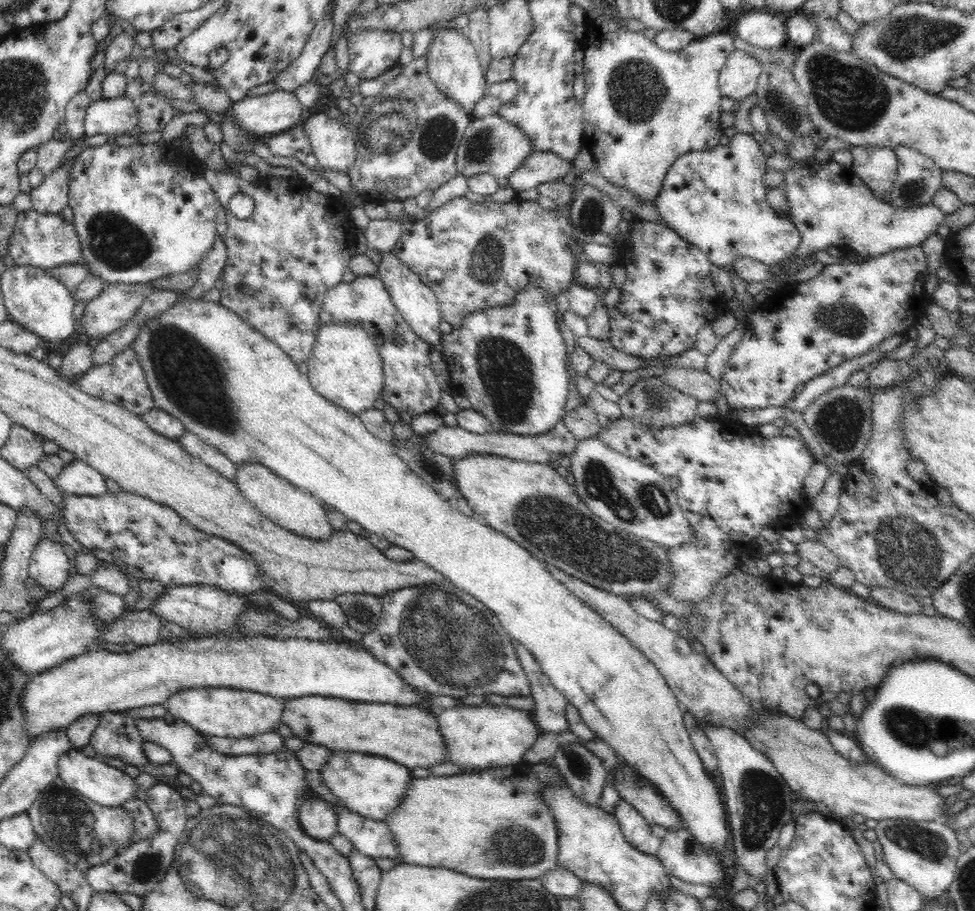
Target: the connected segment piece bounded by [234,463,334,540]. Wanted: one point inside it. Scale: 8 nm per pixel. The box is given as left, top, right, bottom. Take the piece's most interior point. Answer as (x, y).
(292, 508)

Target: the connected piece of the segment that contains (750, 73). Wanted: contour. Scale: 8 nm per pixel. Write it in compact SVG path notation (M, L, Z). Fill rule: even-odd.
M735 49L719 72L719 91L723 96L741 101L755 92L760 71L761 63L755 57Z

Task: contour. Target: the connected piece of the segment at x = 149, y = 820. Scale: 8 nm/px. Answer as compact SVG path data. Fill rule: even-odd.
M130 799L121 804L121 809L127 812L133 820L133 831L123 848L128 848L140 840L154 838L158 834L158 821L154 819L152 809L141 799Z

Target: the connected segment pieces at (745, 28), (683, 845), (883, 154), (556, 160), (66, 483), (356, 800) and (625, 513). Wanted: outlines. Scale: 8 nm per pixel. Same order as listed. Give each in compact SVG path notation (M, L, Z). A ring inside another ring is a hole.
M752 9L738 19L736 36L760 49L780 49L787 45L787 26L778 16Z
M684 828L678 830L668 829L667 834L661 838L661 843L657 852L657 857L664 865L667 873L677 876L684 882L690 882L690 884L702 884L707 886L714 886L714 884L720 884L722 878L724 878L724 870L722 870L722 864L718 862L716 856L706 856L706 851L700 844L697 844L695 838L689 834Z
M864 147L850 148L850 152L850 167L854 175L860 177L878 199L885 201L897 174L896 151L891 148Z
M532 151L527 159L510 176L508 186L515 191L536 188L544 182L568 180L575 176L572 161L564 160L552 151Z
M75 459L66 465L54 483L62 493L100 497L109 492L104 478L86 462Z
M330 751L322 768L319 770L322 784L341 804L366 818L384 822L403 799L412 778L408 767L378 755L360 752Z
M596 435L578 440L578 446L570 458L570 472L576 481L573 488L588 508L606 523L670 549L693 544L696 532L684 517L675 490L653 467L614 452Z

